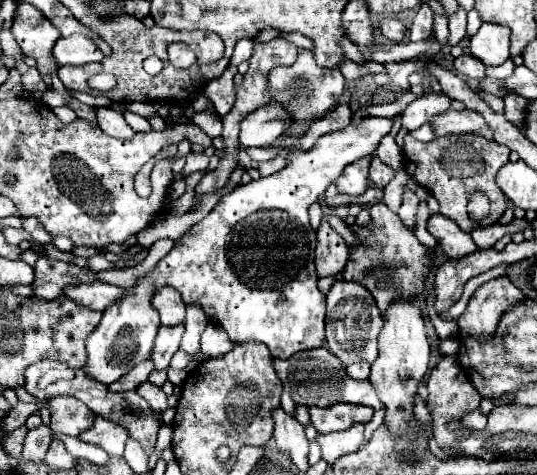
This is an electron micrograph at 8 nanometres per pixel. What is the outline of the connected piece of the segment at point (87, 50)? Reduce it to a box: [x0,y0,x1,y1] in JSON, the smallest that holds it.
[53,31,101,65]

